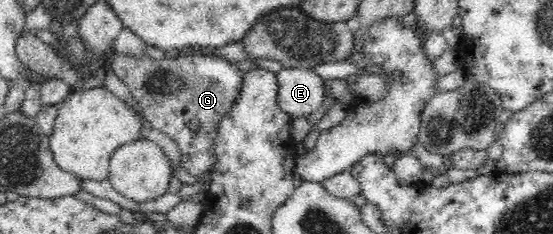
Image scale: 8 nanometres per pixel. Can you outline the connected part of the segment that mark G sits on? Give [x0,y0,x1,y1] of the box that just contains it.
[111,52,243,177]

